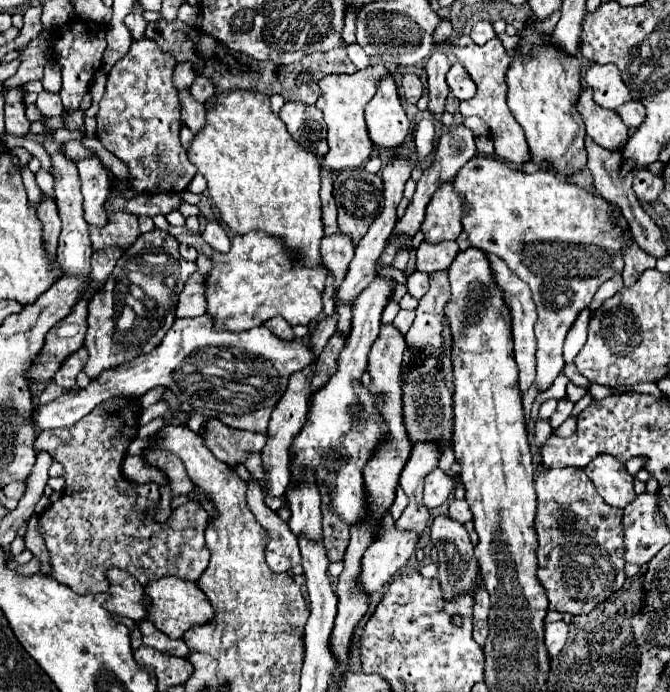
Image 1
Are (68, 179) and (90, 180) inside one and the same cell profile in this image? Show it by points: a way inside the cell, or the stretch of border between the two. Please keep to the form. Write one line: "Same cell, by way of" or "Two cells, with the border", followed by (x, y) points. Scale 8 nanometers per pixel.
Two cells, with the border (77, 165), (81, 181), (84, 217), (90, 225)

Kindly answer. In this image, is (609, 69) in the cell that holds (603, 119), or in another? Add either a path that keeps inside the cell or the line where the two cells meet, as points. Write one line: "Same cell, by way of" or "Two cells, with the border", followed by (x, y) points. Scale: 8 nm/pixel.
Two cells, with the border (589, 87), (592, 88), (593, 100), (597, 104), (599, 104), (599, 106), (615, 111)

